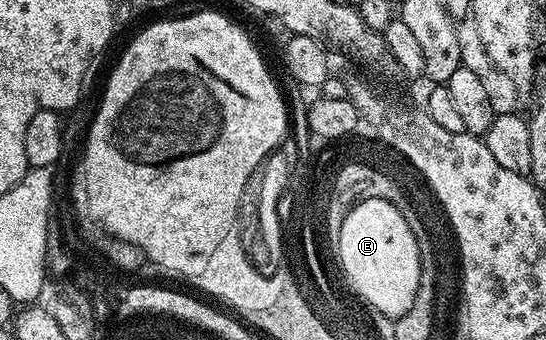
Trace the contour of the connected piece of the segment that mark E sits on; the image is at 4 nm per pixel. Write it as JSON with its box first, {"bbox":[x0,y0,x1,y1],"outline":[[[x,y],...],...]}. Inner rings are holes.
{"bbox":[341,199,418,315],"outline":[[[382,199],[358,203],[348,212],[341,227],[341,261],[345,274],[357,295],[387,314],[406,315],[418,295],[418,241],[410,231],[410,221],[398,209]]]}

